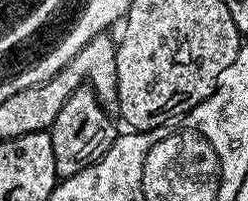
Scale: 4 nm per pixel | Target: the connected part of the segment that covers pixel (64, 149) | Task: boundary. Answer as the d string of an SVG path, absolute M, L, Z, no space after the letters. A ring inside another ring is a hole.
M90 85L79 87L77 93L73 93L69 101L65 101L61 113L57 113L57 121L53 121L49 134L53 141L55 174L60 180L73 177L81 173L81 169L96 163L111 148L111 143L117 137L116 120L107 116L107 111L99 104L98 97L100 98L96 88Z

